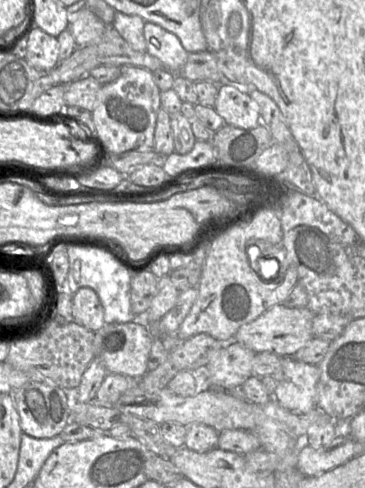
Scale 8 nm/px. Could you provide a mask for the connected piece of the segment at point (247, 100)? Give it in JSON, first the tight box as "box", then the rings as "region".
{"box":[214,85,261,129],"region":[[[233,85],[219,87],[214,108],[228,125],[241,129],[258,126],[261,115],[258,103]]]}

